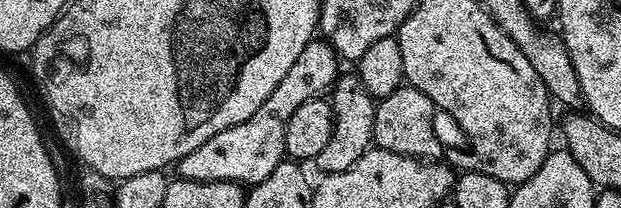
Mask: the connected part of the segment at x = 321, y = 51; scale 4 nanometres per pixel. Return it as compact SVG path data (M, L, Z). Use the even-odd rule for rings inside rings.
M313 40L297 56L293 68L285 72L281 84L269 92L269 100L249 116L241 124L233 128L225 128L225 132L217 132L217 136L209 136L201 148L193 148L177 163L178 177L188 178L194 182L238 182L244 187L256 186L277 164L284 161L287 149L285 148L285 128L289 116L314 98L323 98L334 87L335 79L340 77L341 59L335 53L331 43L326 40Z

